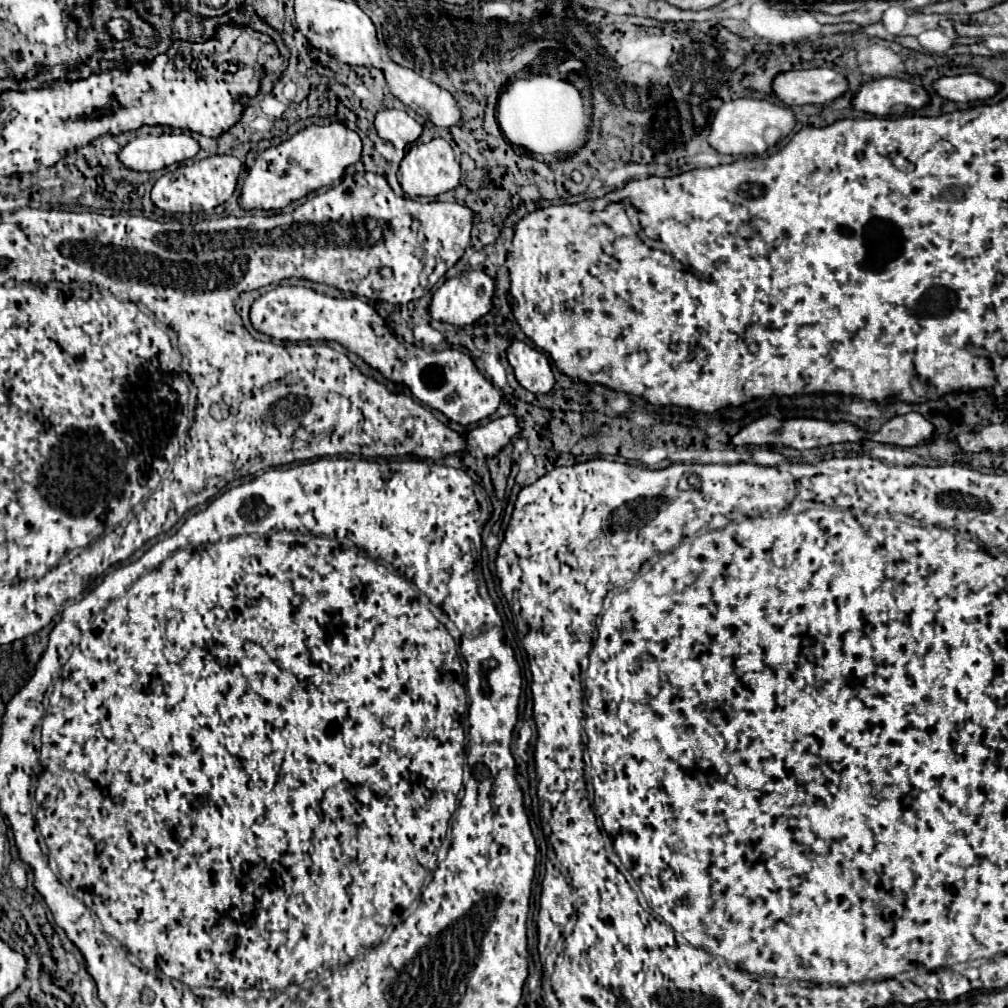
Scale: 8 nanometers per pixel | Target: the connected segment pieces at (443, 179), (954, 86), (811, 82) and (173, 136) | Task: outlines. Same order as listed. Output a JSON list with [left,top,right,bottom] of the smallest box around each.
[[398,139,460,197],[934,73,1002,103],[774,67,848,107],[118,133,200,171]]

